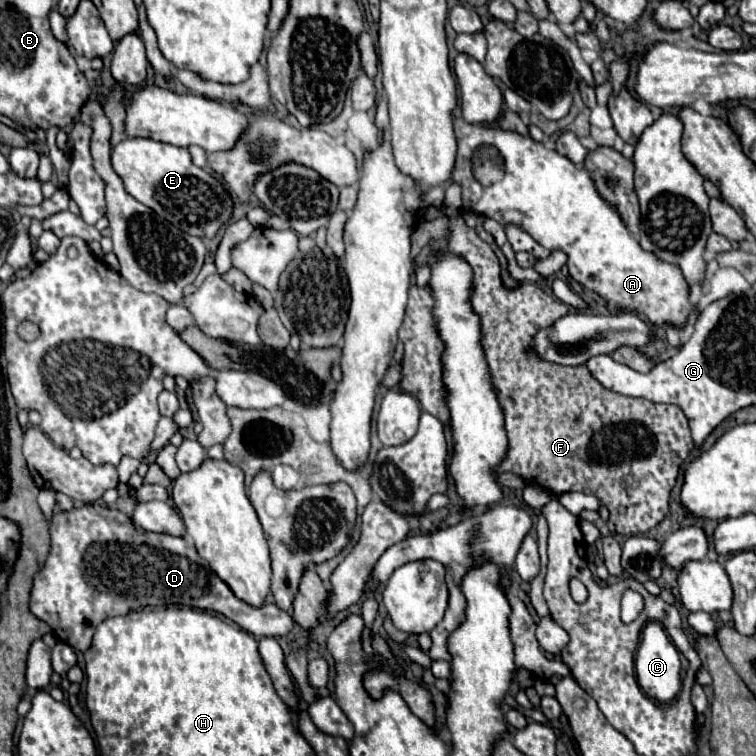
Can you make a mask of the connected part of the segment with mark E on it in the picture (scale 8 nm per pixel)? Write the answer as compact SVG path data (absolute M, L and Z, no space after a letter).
M141 137L123 139L111 151L111 165L131 197L189 235L215 237L219 227L231 217L233 203L229 193L213 175L195 167L189 151L183 147Z

